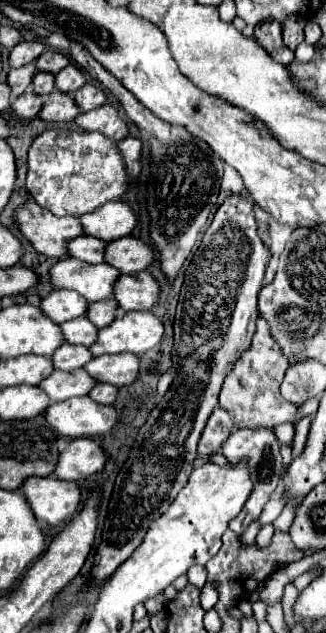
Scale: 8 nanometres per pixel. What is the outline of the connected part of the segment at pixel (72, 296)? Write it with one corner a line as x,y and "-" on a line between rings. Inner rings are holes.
51,291
47,297
41,299
39,309
43,311
43,315
59,325
63,321
85,315
87,301
83,301
83,297
79,297
79,293
75,291

